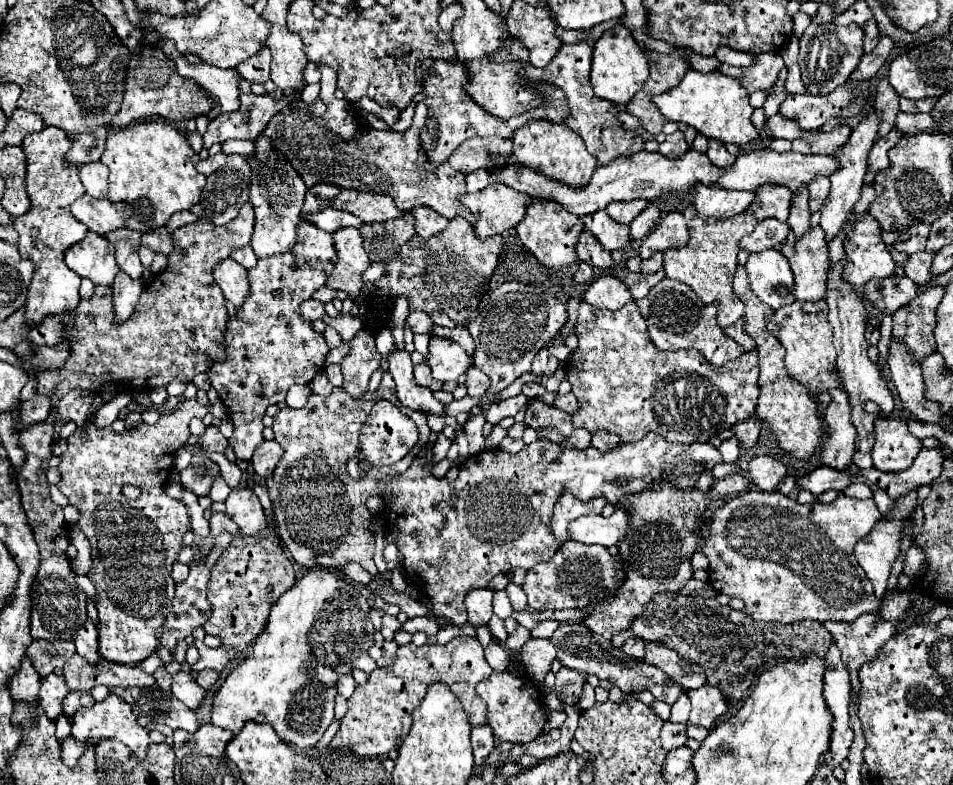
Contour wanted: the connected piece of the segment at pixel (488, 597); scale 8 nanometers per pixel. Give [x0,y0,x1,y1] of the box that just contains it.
[466,589,494,627]

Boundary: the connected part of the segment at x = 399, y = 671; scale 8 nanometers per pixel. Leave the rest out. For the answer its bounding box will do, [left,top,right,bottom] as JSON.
[328,637,492,755]

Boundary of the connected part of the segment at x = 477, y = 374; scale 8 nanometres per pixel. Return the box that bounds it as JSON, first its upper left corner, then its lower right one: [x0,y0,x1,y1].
[466,365,490,397]

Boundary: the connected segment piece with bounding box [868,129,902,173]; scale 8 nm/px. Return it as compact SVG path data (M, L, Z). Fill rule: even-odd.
M892 129L884 139L880 139L878 143L874 143L870 155L868 155L868 173L878 173L880 169L888 167L888 149L894 147L898 143L898 139L902 137L900 131Z

